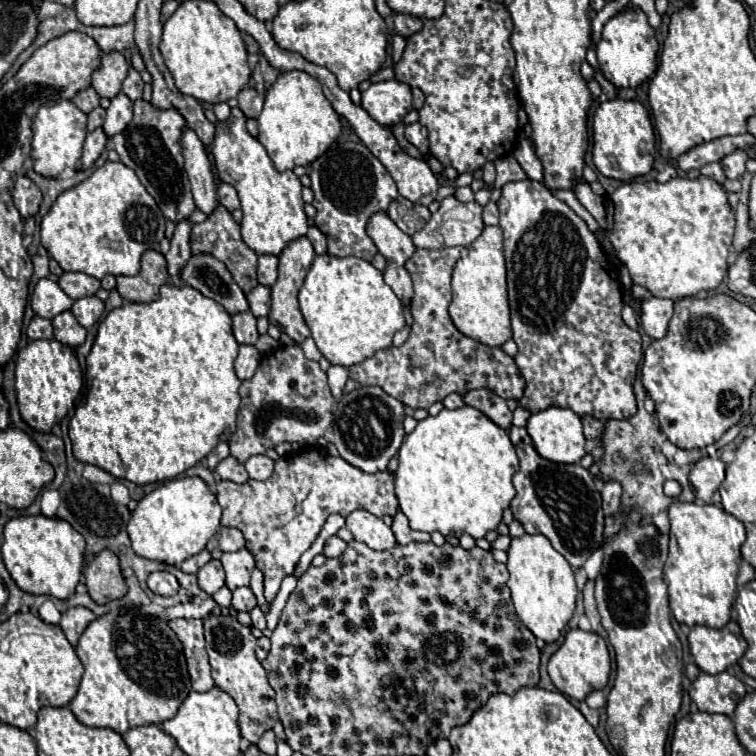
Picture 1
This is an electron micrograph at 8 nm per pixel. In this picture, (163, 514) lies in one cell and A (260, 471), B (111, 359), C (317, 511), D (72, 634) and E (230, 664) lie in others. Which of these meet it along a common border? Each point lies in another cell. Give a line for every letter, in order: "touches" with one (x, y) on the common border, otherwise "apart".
A: apart
B: touches (170, 478)
C: touches (220, 506)
D: apart
E: apart

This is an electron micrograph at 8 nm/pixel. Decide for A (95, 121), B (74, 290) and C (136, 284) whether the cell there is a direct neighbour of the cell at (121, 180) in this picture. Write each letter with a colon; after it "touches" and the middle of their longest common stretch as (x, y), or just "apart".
A: apart
B: touches (84, 273)
C: touches (139, 263)

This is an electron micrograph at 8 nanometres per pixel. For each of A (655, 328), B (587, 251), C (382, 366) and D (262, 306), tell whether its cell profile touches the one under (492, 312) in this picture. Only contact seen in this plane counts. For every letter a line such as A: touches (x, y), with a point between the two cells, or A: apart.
A: apart
B: touches (506, 280)
C: touches (449, 313)
D: apart

